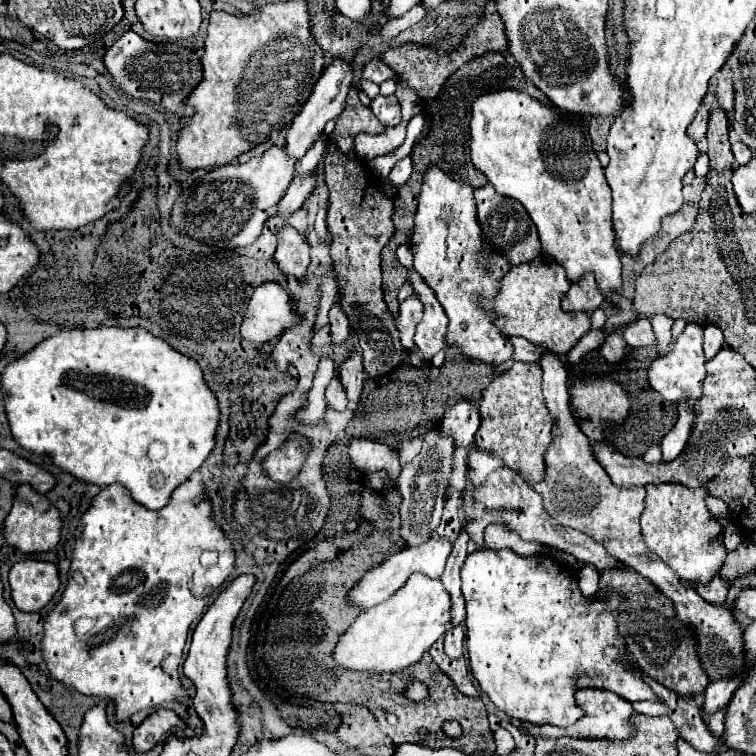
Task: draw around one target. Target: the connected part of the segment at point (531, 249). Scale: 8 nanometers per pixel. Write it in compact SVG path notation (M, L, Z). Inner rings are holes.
M485 185L481 189L475 189L475 201L477 201L479 223L483 227L487 241L493 247L497 247L503 255L507 255L511 265L527 263L541 253L541 241L537 239L537 227L533 227L533 221L529 219L527 211L521 203L517 203L511 197L497 195L493 185Z

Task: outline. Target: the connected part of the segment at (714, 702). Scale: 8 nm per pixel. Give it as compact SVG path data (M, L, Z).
M719 679L711 681L709 687L705 689L705 711L707 715L723 709L729 705L729 699L733 697L733 691L739 687L739 679Z

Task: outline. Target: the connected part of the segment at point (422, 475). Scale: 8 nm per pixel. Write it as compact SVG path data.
M431 429L423 437L423 449L421 453L407 463L399 477L389 481L385 471L377 471L377 475L369 475L369 487L373 491L381 491L383 487L393 487L401 495L401 537L407 541L409 547L415 547L419 543L425 543L429 535L437 529L443 507L445 507L445 493L449 487L449 477L453 471L453 453L455 453L455 443L451 435L441 435L441 431Z

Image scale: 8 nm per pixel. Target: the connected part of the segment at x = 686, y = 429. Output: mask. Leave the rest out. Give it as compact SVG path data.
M681 403L679 419L677 419L675 427L661 439L661 449L663 449L665 461L673 461L685 449L689 435L693 431L693 419L695 419L695 409L685 407L685 403Z

